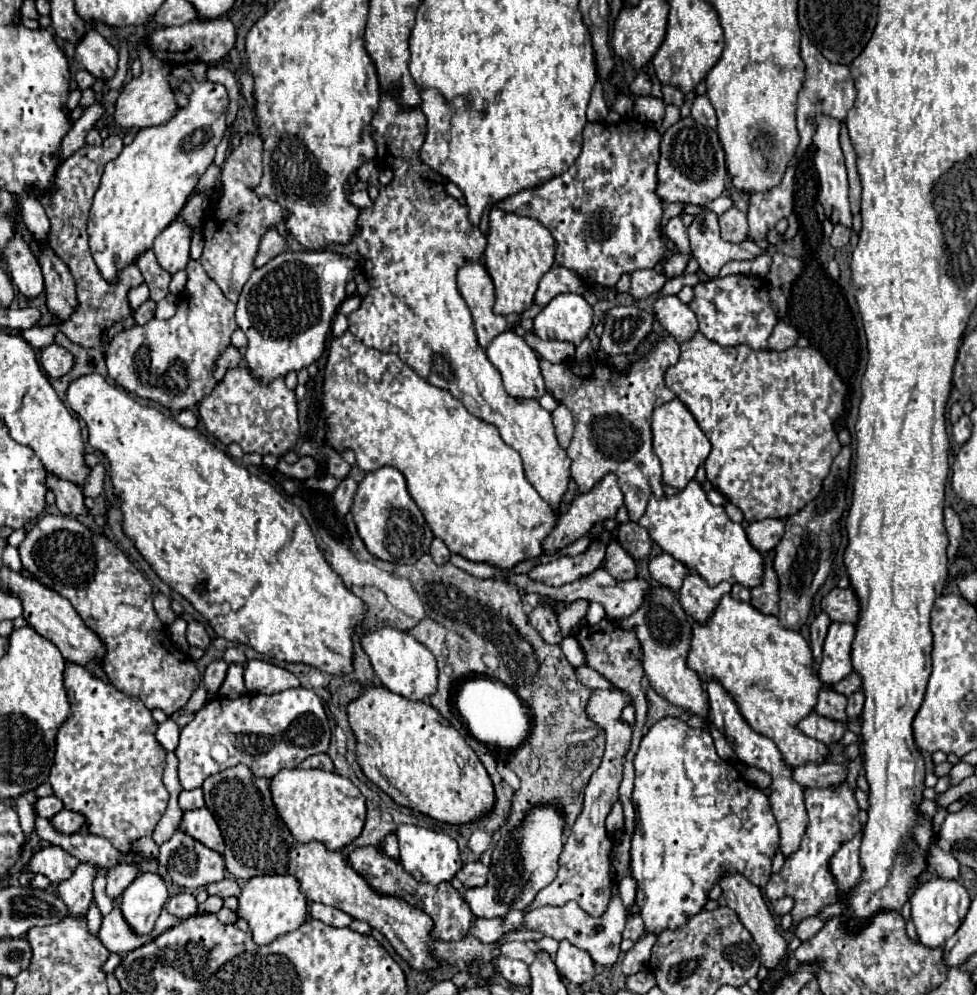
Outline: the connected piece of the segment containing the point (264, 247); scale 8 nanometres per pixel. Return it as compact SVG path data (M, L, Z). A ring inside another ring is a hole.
M270 229L264 237L262 237L262 243L260 243L260 251L254 259L254 265L256 267L262 267L266 265L270 259L274 259L276 255L280 253L286 253L288 251L288 237L284 235L284 231L280 229Z

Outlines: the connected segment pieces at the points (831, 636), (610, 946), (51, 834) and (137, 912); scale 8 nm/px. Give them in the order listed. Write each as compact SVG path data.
M830 623L824 641L824 657L820 665L820 681L824 685L834 685L852 673L850 667L850 643L854 639L852 623Z
M618 895L612 897L608 911L602 917L592 917L588 913L584 913L574 901L562 905L562 907L538 907L532 911L524 913L524 929L532 929L532 931L540 931L542 935L548 935L556 941L568 939L572 945L576 945L578 949L586 951L596 963L610 967L616 963L618 955L620 955L620 939L622 939L622 931L626 925L626 907L620 901Z
M36 815L36 833L44 841L58 845L64 851L72 853L76 859L80 859L84 863L98 865L100 869L110 869L120 859L134 859L136 863L140 863L142 871L156 871L156 867L158 867L156 861L142 863L136 855L122 855L120 851L116 851L112 847L112 843L108 839L92 835L90 831L78 831L78 833L72 833L72 835L60 833L58 829L54 829L54 825L48 819L42 819L40 815Z
M140 873L122 893L120 909L136 933L150 933L166 901L168 889L164 879L158 873Z

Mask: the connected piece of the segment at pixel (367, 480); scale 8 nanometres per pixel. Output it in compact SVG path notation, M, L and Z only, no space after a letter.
M380 467L372 473L368 473L356 491L354 505L352 505L352 517L358 529L358 535L362 537L366 549L382 559L392 561L398 565L412 565L416 563L424 553L428 553L428 547L434 539L422 511L410 497L406 489L406 479L396 467Z

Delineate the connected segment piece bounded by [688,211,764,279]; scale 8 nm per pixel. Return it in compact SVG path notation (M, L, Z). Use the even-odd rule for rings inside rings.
M704 211L696 215L694 223L688 227L688 237L690 237L690 249L694 259L700 263L700 271L708 279L718 277L722 265L730 259L758 259L764 255L762 247L756 243L728 243L720 237L720 227L718 227L718 217L710 211Z

